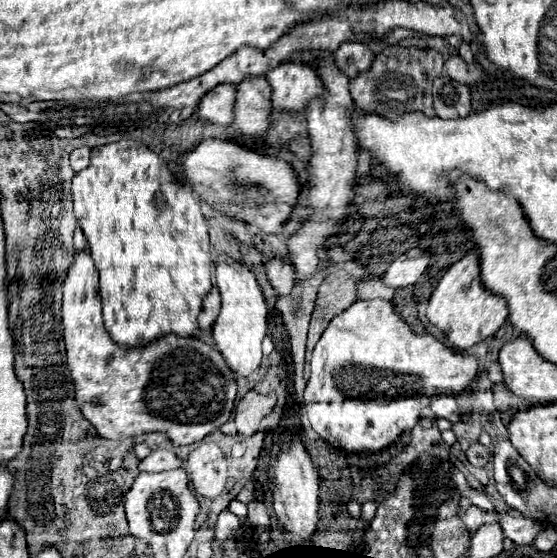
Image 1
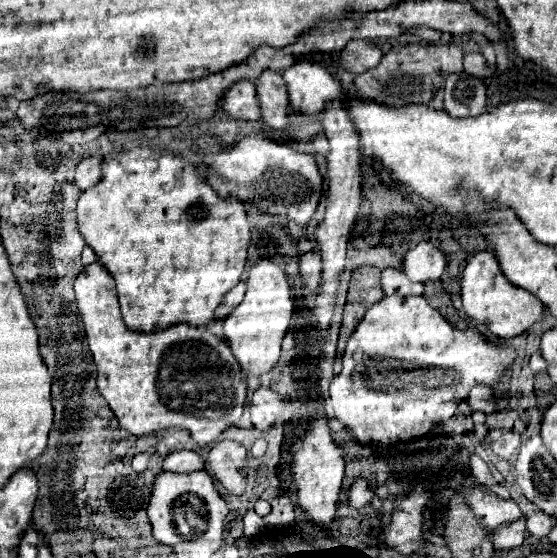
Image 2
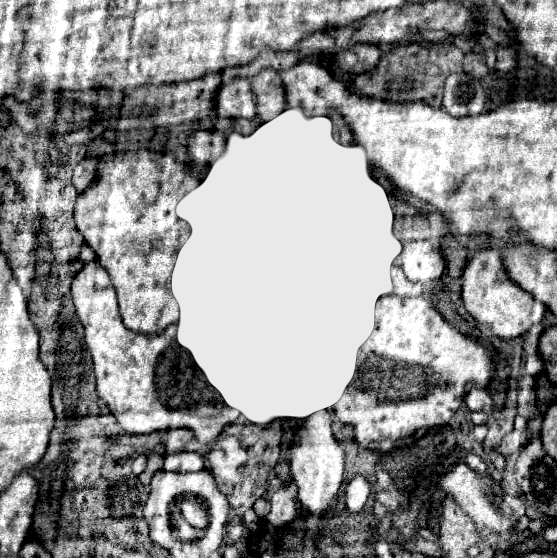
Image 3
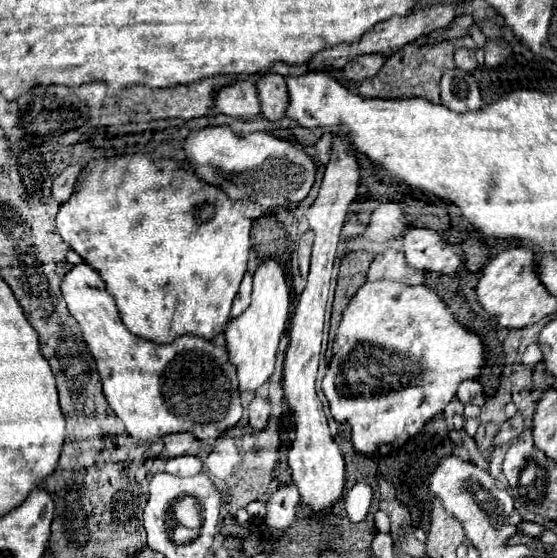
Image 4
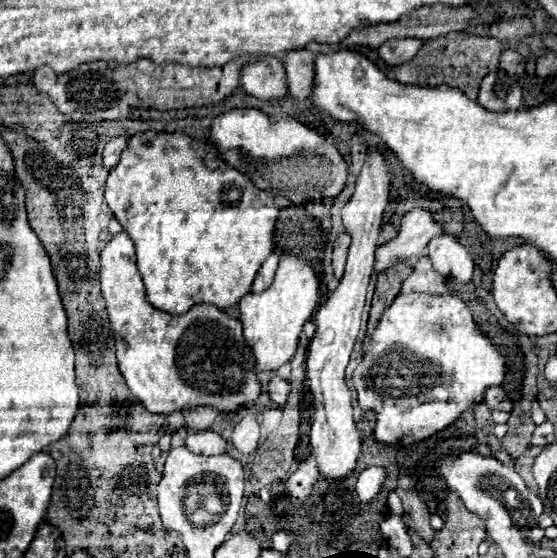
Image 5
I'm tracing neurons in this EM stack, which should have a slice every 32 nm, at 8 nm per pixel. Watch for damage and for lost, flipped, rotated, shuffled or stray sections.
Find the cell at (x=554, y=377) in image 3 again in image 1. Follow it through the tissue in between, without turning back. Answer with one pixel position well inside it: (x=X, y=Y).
(x=526, y=375)

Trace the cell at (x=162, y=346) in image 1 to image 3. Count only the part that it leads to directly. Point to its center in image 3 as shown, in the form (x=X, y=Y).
(x=182, y=378)

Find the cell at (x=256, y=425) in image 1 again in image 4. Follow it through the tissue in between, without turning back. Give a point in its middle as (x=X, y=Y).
(x=260, y=410)

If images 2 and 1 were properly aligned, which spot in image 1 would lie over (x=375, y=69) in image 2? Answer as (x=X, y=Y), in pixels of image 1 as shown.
(x=367, y=72)

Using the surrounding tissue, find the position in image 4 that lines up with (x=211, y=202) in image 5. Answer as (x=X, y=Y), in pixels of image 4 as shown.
(x=183, y=225)

